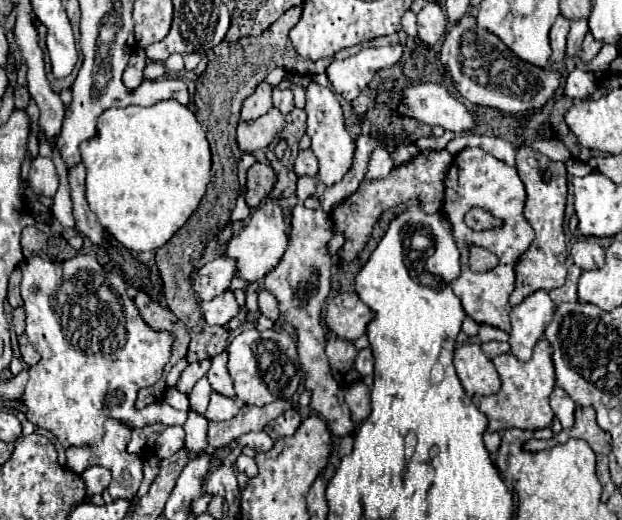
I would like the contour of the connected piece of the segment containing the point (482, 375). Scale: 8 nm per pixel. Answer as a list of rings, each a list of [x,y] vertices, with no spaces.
[[[464,344],[456,348],[454,364],[468,396],[490,396],[500,390],[500,376],[492,362],[482,354],[480,344]]]

